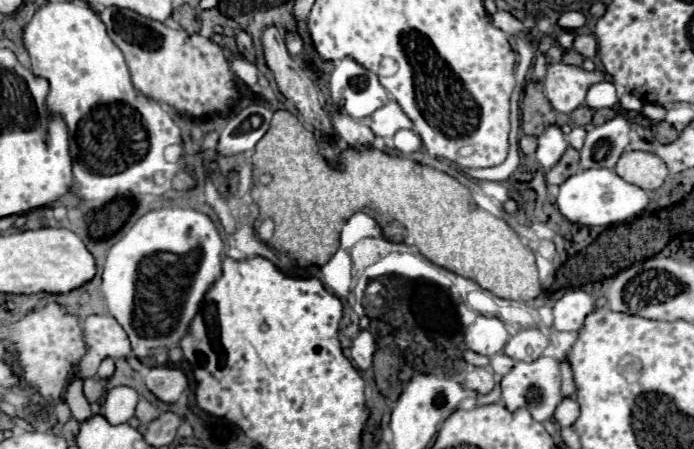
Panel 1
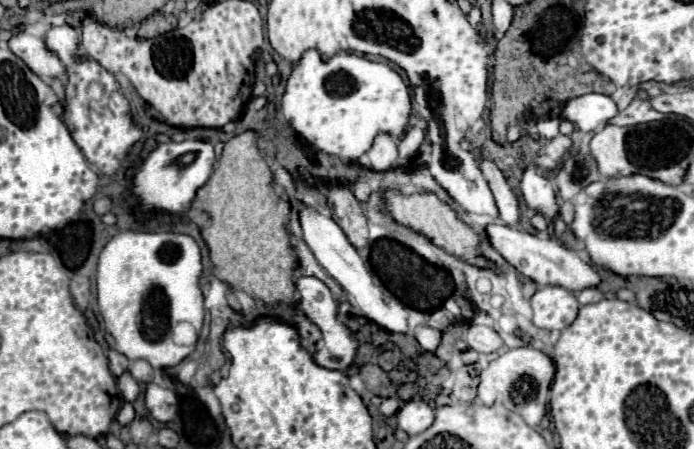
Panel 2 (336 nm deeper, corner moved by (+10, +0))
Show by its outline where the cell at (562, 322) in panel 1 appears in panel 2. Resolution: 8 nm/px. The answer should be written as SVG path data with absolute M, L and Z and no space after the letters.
M544 287L532 297L534 325L546 331L564 329L578 317L578 301L572 291L564 287Z

